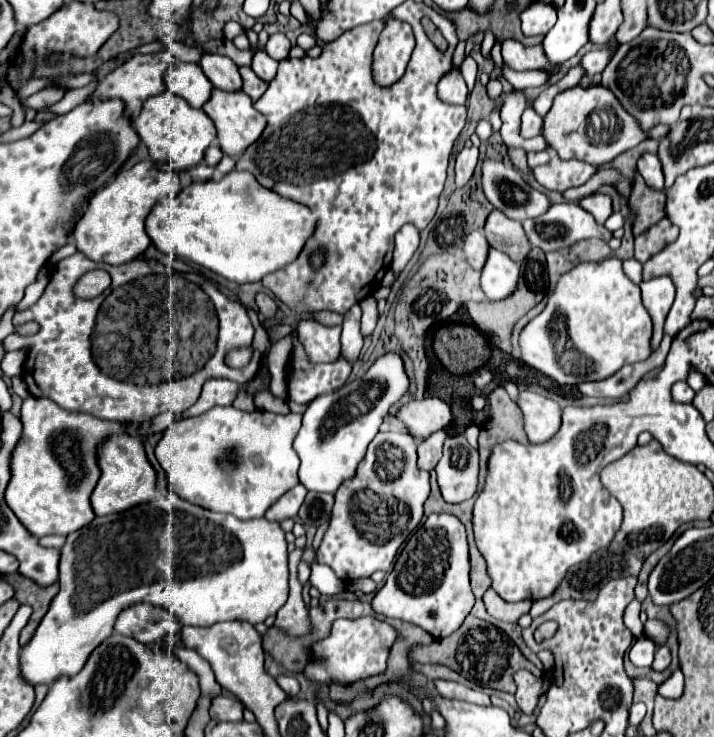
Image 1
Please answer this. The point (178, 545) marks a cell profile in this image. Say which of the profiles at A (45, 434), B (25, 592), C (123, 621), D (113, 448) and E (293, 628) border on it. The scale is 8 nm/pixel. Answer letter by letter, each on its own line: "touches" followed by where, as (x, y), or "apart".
A: touches (81, 528)
B: touches (43, 617)
C: touches (151, 604)
D: touches (124, 510)
E: touches (288, 586)

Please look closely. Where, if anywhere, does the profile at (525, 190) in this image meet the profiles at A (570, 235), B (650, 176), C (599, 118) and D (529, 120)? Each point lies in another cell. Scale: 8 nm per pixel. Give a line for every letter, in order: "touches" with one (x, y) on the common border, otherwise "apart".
A: touches (537, 216)
B: apart
C: apart
D: apart

